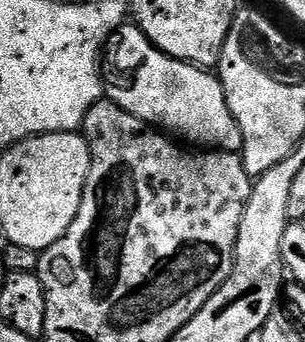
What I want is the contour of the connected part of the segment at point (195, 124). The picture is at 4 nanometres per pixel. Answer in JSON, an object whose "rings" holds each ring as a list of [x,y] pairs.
{"rings":[[[124,23],[111,35],[100,68],[105,96],[124,111],[136,115],[136,119],[191,146],[241,154],[240,127],[228,107],[221,81],[209,69],[199,69],[160,52],[137,24]]]}

